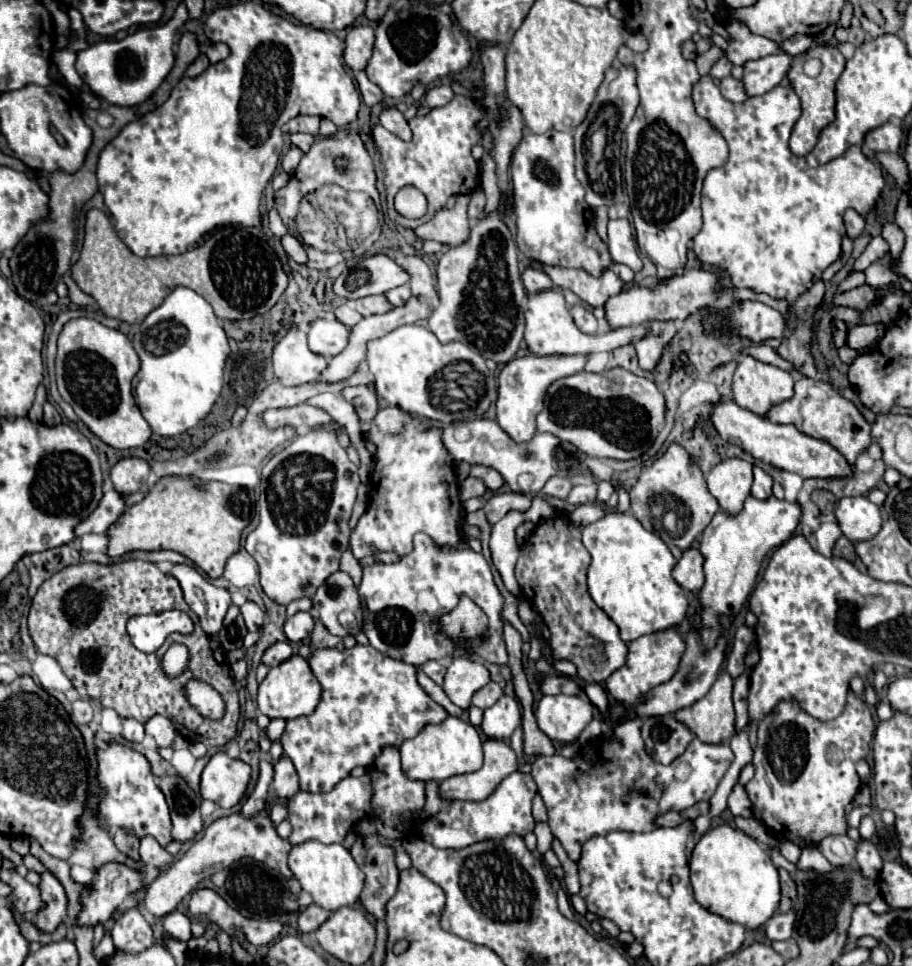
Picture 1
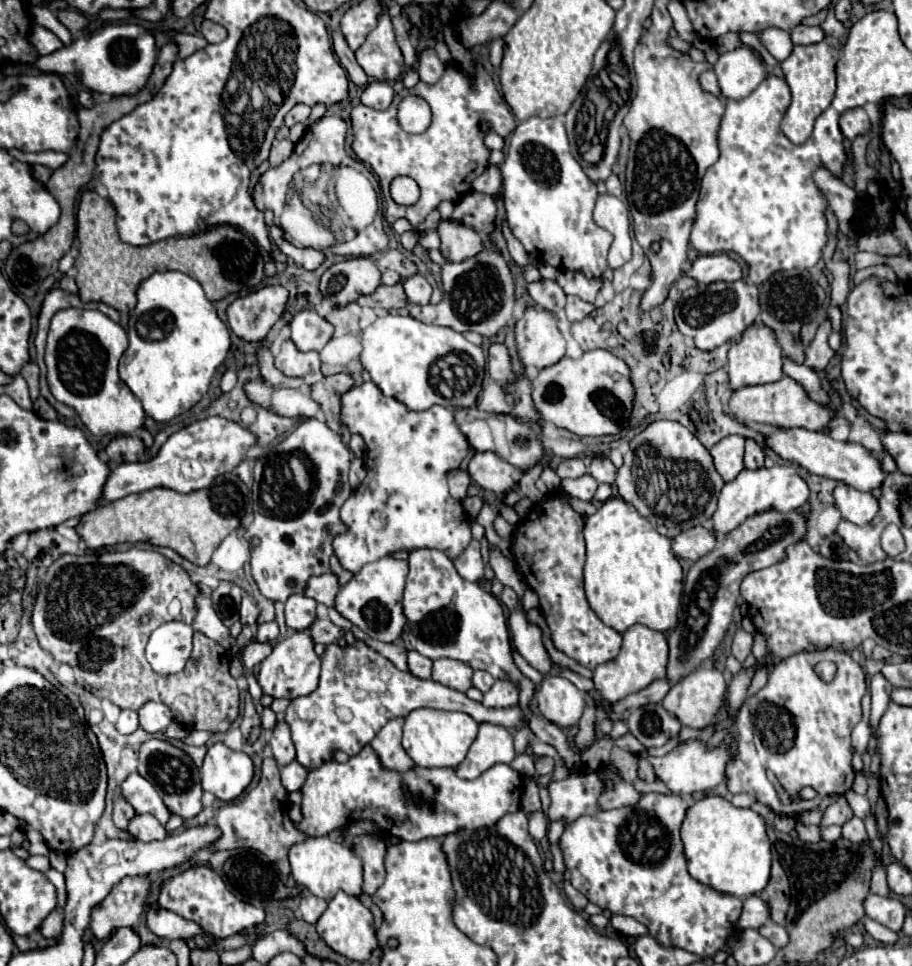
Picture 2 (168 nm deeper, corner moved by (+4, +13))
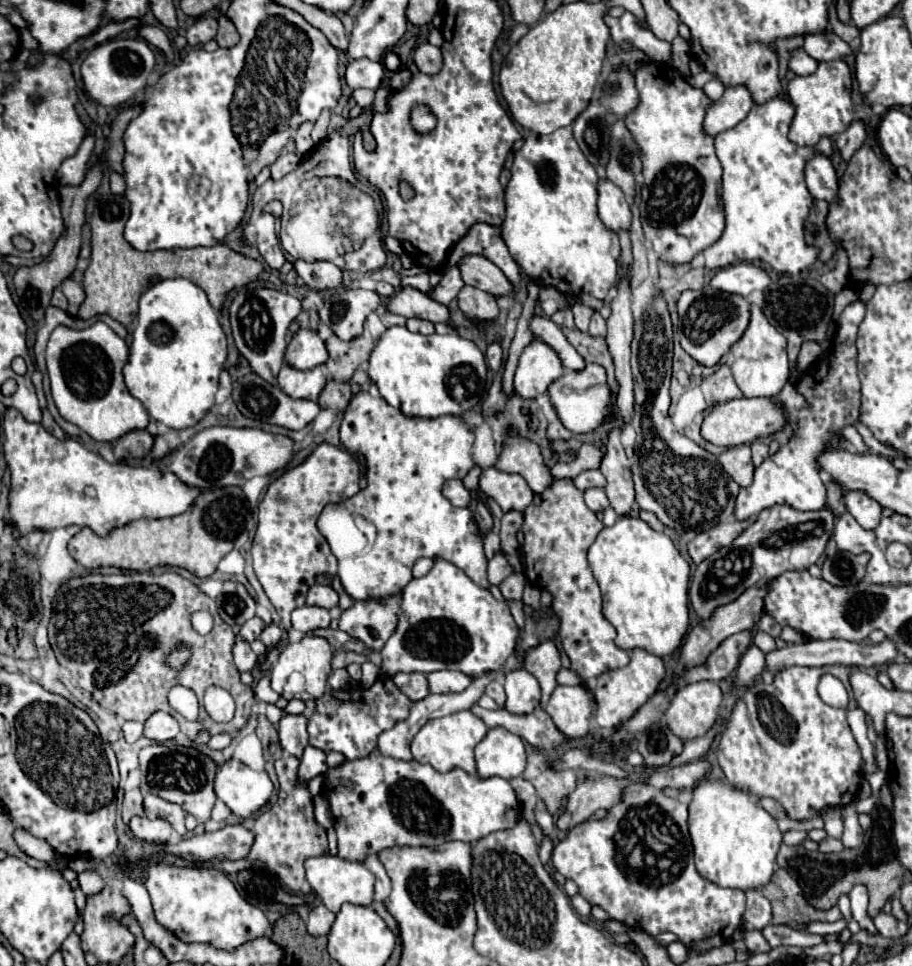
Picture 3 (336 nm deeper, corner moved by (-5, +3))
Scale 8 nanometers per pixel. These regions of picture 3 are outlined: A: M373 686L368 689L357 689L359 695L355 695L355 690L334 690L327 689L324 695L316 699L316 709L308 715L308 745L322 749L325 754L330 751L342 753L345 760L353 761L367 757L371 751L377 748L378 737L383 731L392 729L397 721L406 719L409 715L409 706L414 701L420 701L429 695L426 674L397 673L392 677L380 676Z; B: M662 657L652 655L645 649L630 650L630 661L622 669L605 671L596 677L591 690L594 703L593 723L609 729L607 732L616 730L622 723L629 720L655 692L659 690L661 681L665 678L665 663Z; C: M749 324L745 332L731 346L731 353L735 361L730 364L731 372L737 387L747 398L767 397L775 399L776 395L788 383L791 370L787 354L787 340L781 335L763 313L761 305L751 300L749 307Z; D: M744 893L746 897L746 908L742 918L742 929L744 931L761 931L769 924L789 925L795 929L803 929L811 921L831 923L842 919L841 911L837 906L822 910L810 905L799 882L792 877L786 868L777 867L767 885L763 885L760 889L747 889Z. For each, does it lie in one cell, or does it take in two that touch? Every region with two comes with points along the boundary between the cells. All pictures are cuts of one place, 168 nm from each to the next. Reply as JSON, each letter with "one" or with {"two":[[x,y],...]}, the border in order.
{"A":{"two":[[392,678],[392,682],[412,701]]},"B":"one","C":"one","D":{"two":[[760,889],[760,892],[771,905],[772,923]]}}

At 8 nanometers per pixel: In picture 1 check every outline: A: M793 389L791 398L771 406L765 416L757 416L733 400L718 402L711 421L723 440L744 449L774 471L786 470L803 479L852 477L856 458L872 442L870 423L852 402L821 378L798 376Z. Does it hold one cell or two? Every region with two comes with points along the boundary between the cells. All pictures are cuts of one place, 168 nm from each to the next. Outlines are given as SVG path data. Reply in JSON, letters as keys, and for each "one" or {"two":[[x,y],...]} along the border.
{"A":{"two":[[764,416],[775,423],[791,424],[811,437],[827,441],[852,465]]}}

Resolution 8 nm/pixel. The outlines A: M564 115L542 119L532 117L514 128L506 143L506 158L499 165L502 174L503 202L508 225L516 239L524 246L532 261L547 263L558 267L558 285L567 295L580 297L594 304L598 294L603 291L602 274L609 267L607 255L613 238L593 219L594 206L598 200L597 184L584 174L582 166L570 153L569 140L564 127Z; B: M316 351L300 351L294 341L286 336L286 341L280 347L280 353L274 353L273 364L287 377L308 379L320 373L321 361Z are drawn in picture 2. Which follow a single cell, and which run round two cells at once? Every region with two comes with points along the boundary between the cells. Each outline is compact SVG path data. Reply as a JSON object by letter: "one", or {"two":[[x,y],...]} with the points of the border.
{"A":{"two":[[560,270],[580,270],[588,277],[601,276]]},"B":"one"}

